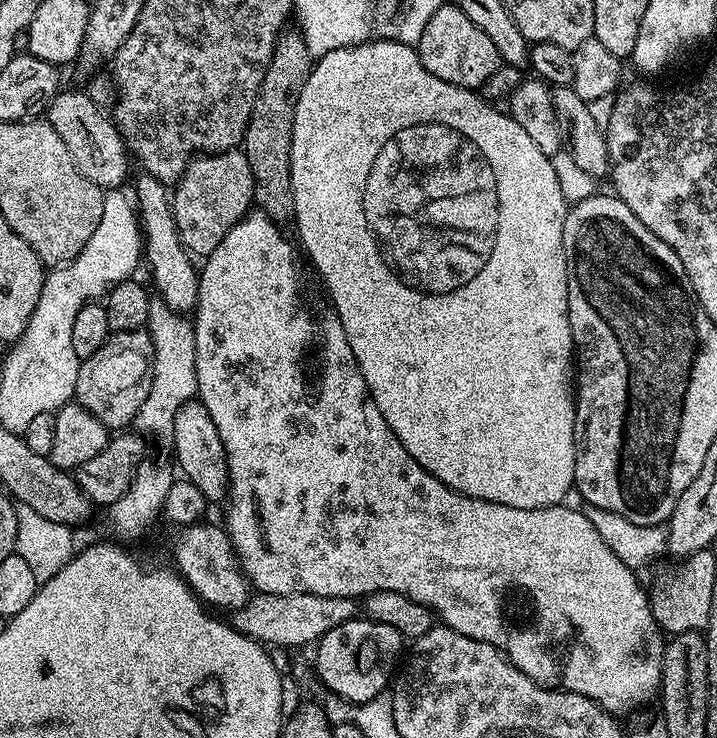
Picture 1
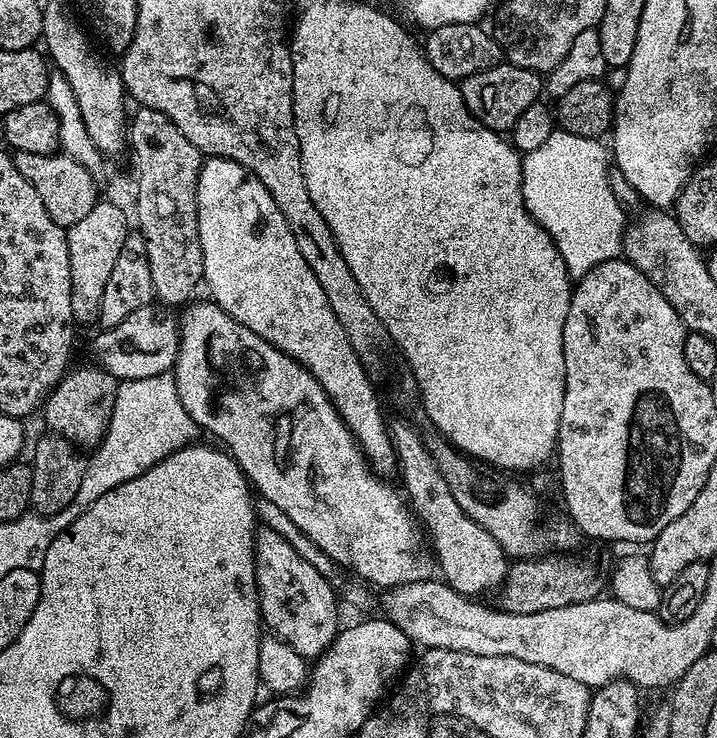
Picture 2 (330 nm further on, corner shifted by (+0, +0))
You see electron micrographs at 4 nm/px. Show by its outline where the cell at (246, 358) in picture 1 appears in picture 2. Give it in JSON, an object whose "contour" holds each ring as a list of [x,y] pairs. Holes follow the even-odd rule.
{"contour":[[[221,156],[207,157],[200,165],[198,186],[196,187],[196,209],[198,210],[198,238],[202,242],[202,266],[204,267],[203,283],[208,284],[211,299],[242,326],[254,330],[258,338],[270,342],[278,350],[282,350],[290,358],[294,358],[318,378],[322,390],[330,398],[330,402],[344,419],[344,425],[352,432],[373,472],[377,474],[395,473],[398,468],[396,447],[392,444],[392,433],[389,421],[384,421],[384,412],[380,409],[380,400],[376,397],[373,377],[368,375],[358,354],[354,354],[354,346],[350,346],[350,338],[346,338],[346,330],[342,330],[342,322],[330,310],[330,302],[314,278],[314,270],[306,266],[306,258],[298,250],[298,242],[294,242],[294,234],[290,226],[286,226],[286,218],[282,210],[278,210],[278,202],[270,198],[270,190],[254,178],[250,170],[238,166],[238,162],[227,160]]]}

